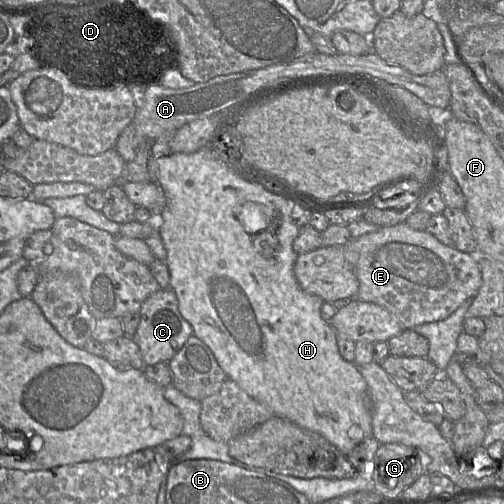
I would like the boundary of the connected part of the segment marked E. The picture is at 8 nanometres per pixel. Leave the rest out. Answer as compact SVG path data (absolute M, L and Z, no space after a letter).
M405 222L381 227L376 232L351 239L344 245L344 255L352 264L359 281L358 292L353 299L384 307L405 329L446 319L464 302L474 298L482 283L476 255L469 255L444 245L427 231L417 231Z

